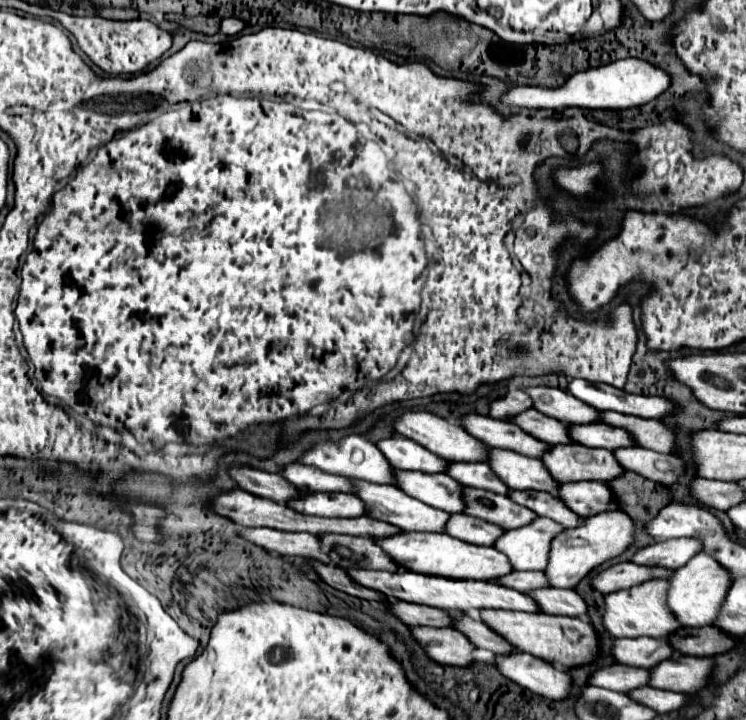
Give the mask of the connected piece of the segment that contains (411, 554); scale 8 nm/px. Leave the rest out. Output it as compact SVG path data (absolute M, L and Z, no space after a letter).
M395 532L393 536L369 538L373 544L383 548L383 552L401 568L421 572L421 574L437 574L437 576L447 576L453 580L495 580L497 576L503 576L505 572L511 570L509 560L493 550L493 546L477 546L477 544L467 544L459 538L453 538L445 532Z

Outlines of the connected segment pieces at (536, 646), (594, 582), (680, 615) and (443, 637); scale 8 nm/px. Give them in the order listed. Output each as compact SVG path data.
M481 610L481 622L495 634L505 638L519 652L533 654L545 662L573 668L597 658L597 636L589 622L571 616L549 616L541 612L513 612L513 610Z
M631 562L613 564L589 578L593 590L605 594L617 588L629 588L629 584L637 584L637 580L651 580L651 578L665 578L671 570L665 568L645 568Z
M703 552L695 554L685 566L675 568L667 582L667 606L677 622L689 628L701 628L713 622L713 616L717 616L717 604L721 604L721 596L725 594L725 588L729 588L729 576L725 576L725 570Z
M407 626L411 638L419 644L419 648L437 664L453 664L453 666L469 666L473 662L473 644L461 636L461 632L453 632L453 628L429 628L429 626Z

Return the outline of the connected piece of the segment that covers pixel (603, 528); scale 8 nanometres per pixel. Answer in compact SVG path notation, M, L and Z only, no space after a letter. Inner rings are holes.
M619 510L585 516L581 526L565 528L563 534L557 534L549 546L549 560L543 570L549 586L573 588L595 566L619 556L633 542L633 530L635 530L633 520L625 512L619 512Z

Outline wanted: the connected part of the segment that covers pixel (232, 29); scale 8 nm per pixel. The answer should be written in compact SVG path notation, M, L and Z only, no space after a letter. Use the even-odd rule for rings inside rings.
M225 18L225 20L221 22L221 32L233 36L233 34L239 34L239 32L243 30L243 26L245 26L243 20L237 20L237 18Z

